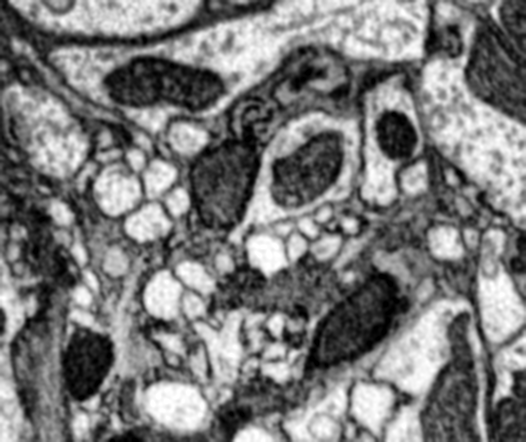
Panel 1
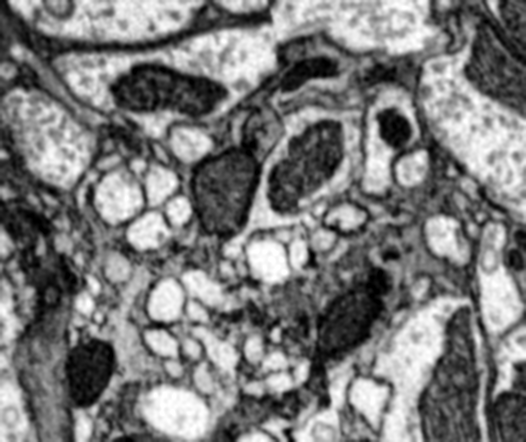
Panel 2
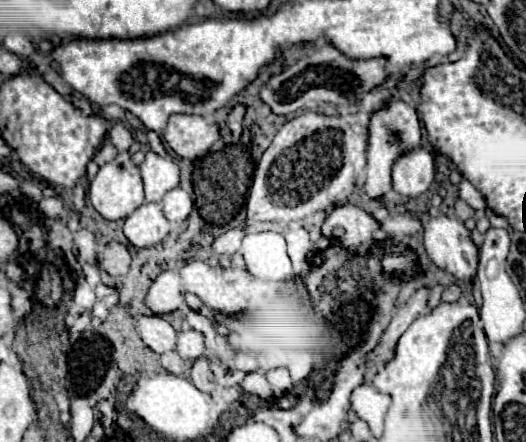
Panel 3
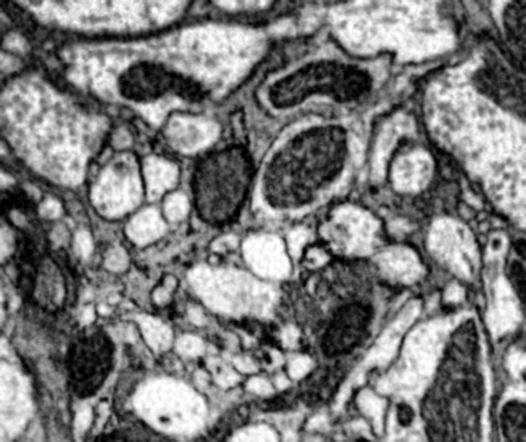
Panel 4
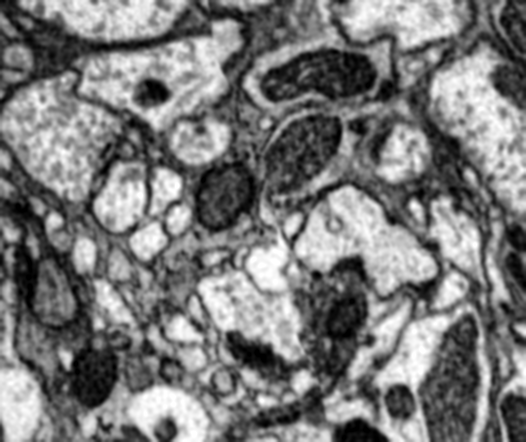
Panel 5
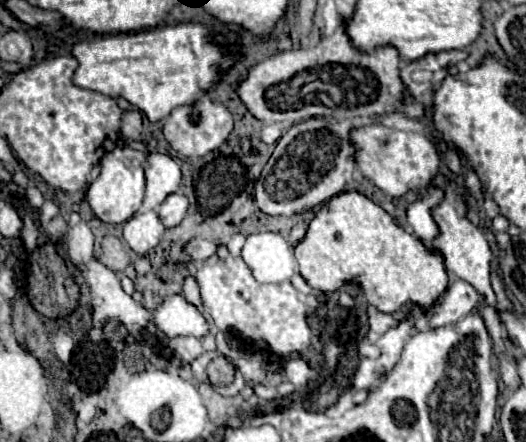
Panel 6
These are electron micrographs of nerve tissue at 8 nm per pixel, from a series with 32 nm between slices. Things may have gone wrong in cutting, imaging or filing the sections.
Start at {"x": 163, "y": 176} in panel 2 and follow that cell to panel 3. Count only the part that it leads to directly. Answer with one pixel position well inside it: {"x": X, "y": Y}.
{"x": 160, "y": 174}

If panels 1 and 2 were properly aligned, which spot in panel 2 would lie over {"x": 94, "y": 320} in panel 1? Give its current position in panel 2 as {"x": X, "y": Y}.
{"x": 96, "y": 327}

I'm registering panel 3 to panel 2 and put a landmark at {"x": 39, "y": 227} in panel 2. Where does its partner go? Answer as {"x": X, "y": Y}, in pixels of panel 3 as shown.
{"x": 37, "y": 220}

